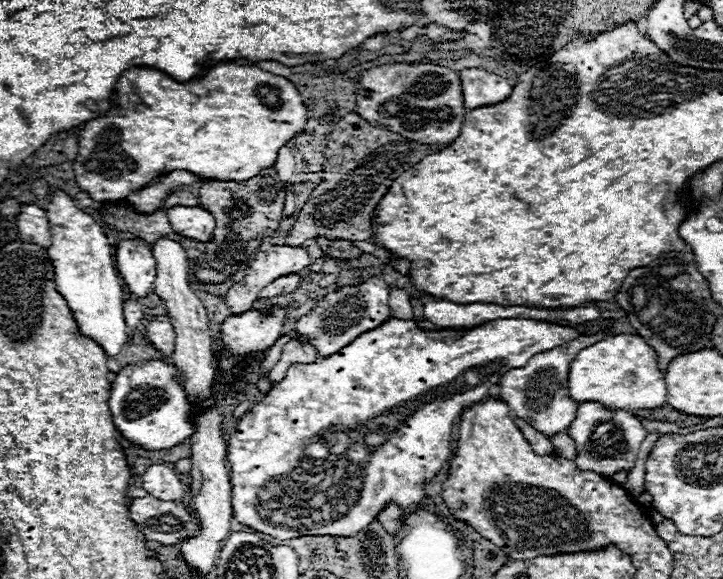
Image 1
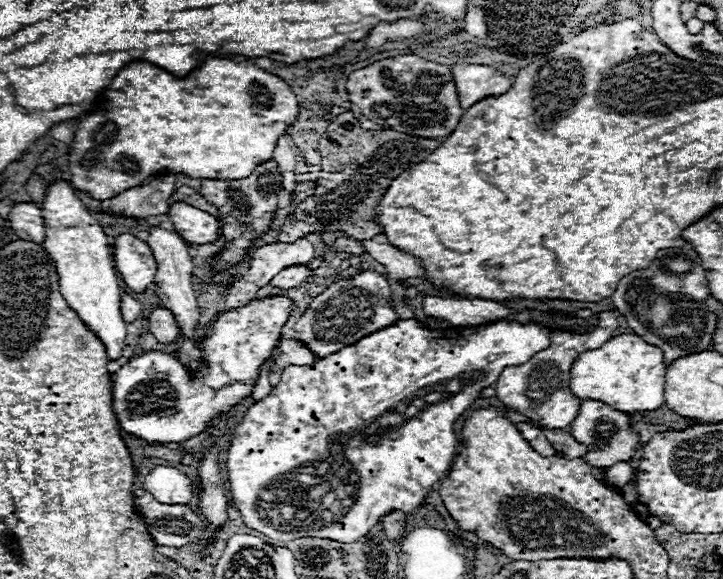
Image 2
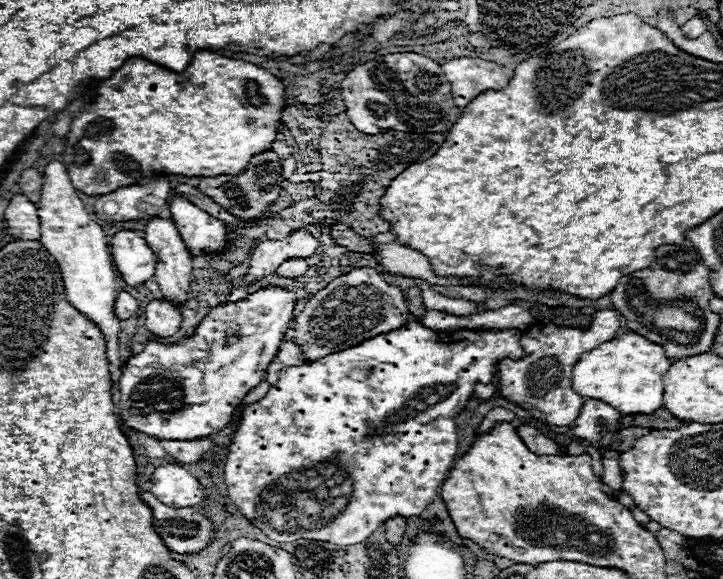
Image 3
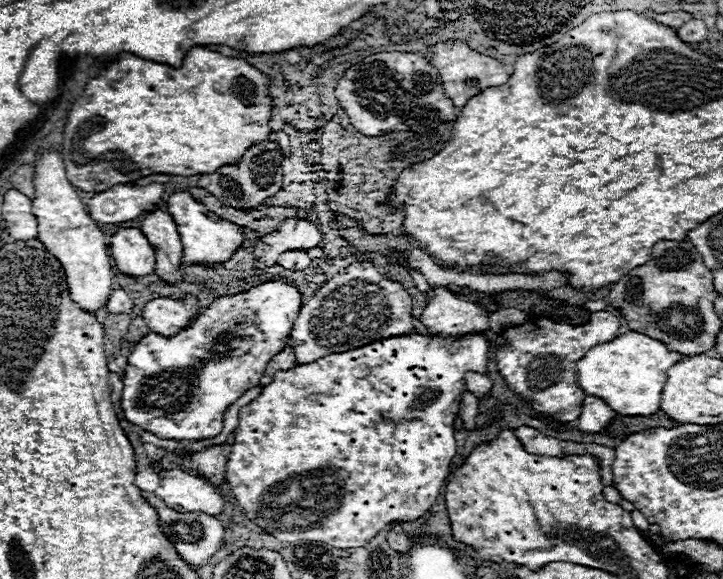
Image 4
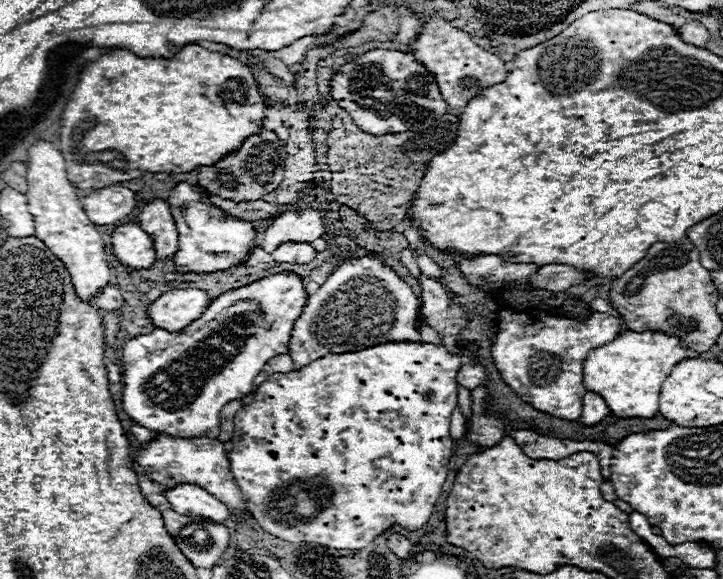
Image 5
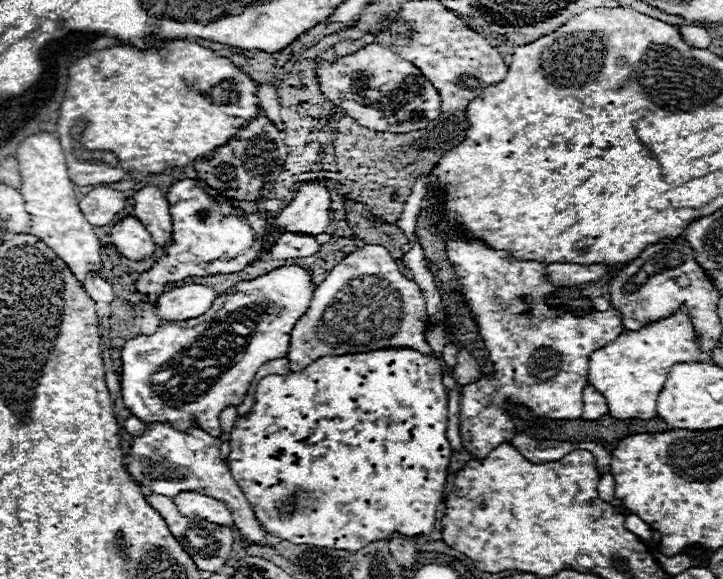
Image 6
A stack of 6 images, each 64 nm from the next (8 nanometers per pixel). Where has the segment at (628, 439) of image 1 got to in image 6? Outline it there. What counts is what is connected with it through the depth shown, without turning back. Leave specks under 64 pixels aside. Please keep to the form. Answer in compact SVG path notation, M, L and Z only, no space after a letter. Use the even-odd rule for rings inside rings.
M588 384L584 388L584 414L582 414L582 418L584 420L596 420L604 414L608 414L608 406L606 406L604 396L592 384Z

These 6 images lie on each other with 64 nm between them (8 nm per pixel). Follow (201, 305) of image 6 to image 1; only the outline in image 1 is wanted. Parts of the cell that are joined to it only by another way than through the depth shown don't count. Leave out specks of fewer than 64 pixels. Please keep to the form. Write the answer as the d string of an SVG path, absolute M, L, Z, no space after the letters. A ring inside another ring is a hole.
M168 314L156 316L146 324L146 338L152 342L160 352L170 356L174 352L174 328Z

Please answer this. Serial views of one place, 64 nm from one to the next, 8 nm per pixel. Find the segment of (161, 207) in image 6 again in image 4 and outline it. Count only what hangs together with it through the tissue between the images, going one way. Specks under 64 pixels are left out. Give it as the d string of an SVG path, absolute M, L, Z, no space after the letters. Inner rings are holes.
M156 208L144 214L140 230L146 234L156 252L156 274L168 284L180 282L178 268L182 266L182 242L172 216L166 210Z

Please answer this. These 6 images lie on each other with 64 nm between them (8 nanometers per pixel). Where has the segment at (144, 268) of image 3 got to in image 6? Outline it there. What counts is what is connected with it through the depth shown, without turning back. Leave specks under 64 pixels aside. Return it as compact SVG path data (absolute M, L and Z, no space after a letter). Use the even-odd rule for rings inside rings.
M126 216L118 224L114 224L110 236L116 250L130 260L150 258L158 252L158 246L154 244L150 232L134 216Z

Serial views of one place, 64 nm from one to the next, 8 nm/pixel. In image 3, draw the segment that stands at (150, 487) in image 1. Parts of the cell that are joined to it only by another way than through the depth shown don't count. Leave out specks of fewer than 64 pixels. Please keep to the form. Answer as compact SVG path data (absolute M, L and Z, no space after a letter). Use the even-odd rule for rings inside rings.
M158 466L152 476L154 486L150 488L150 492L166 506L184 508L202 506L208 502L206 488L181 466Z

